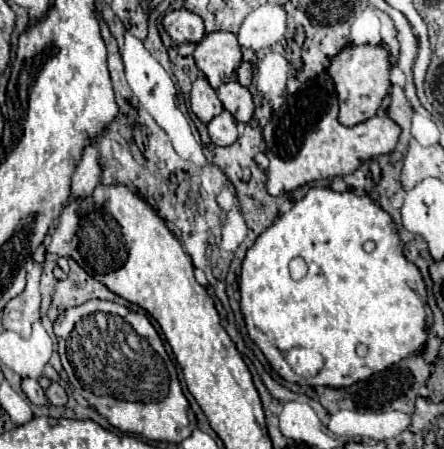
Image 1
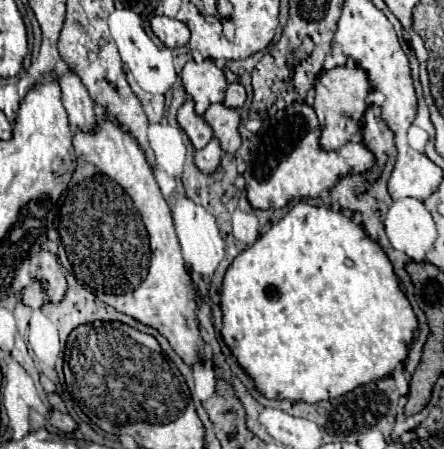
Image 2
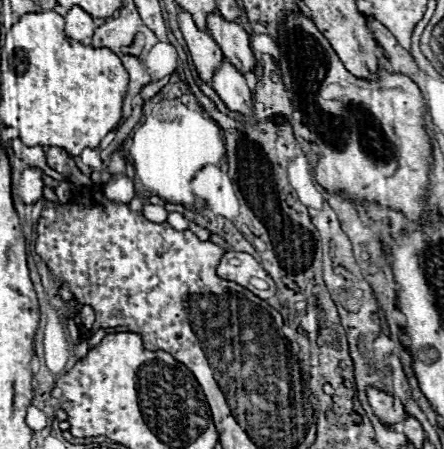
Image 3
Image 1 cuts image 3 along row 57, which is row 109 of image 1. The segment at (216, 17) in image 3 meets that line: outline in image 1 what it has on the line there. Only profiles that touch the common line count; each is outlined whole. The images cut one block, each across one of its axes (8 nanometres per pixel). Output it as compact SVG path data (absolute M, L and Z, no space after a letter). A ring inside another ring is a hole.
M238 82L222 84L218 88L218 98L222 100L224 108L234 116L236 122L242 122L242 124L250 122L250 118L254 114L254 102L252 102L248 88L240 86Z

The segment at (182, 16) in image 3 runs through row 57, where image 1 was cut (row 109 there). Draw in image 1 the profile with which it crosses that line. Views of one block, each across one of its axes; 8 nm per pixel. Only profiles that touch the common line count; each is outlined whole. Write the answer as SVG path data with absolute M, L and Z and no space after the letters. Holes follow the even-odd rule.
M198 78L192 84L192 92L190 92L190 108L196 114L196 118L204 124L208 124L214 116L218 116L218 112L222 112L222 102L216 96L216 90L212 90L212 86L208 84L206 78Z

